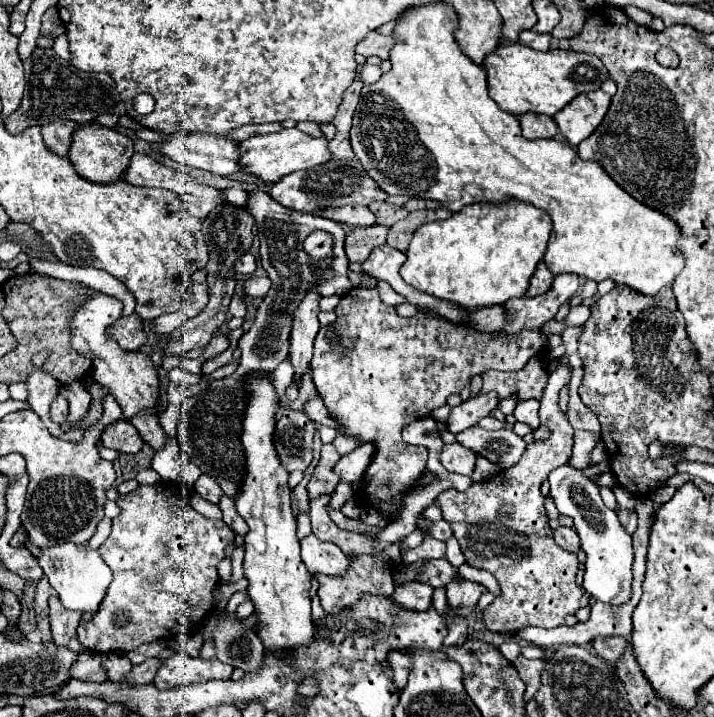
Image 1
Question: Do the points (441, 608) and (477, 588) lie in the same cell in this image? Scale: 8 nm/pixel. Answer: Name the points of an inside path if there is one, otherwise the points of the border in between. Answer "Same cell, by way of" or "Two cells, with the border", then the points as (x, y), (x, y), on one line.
Two cells, with the border (445, 587), (446, 598), (450, 610)

